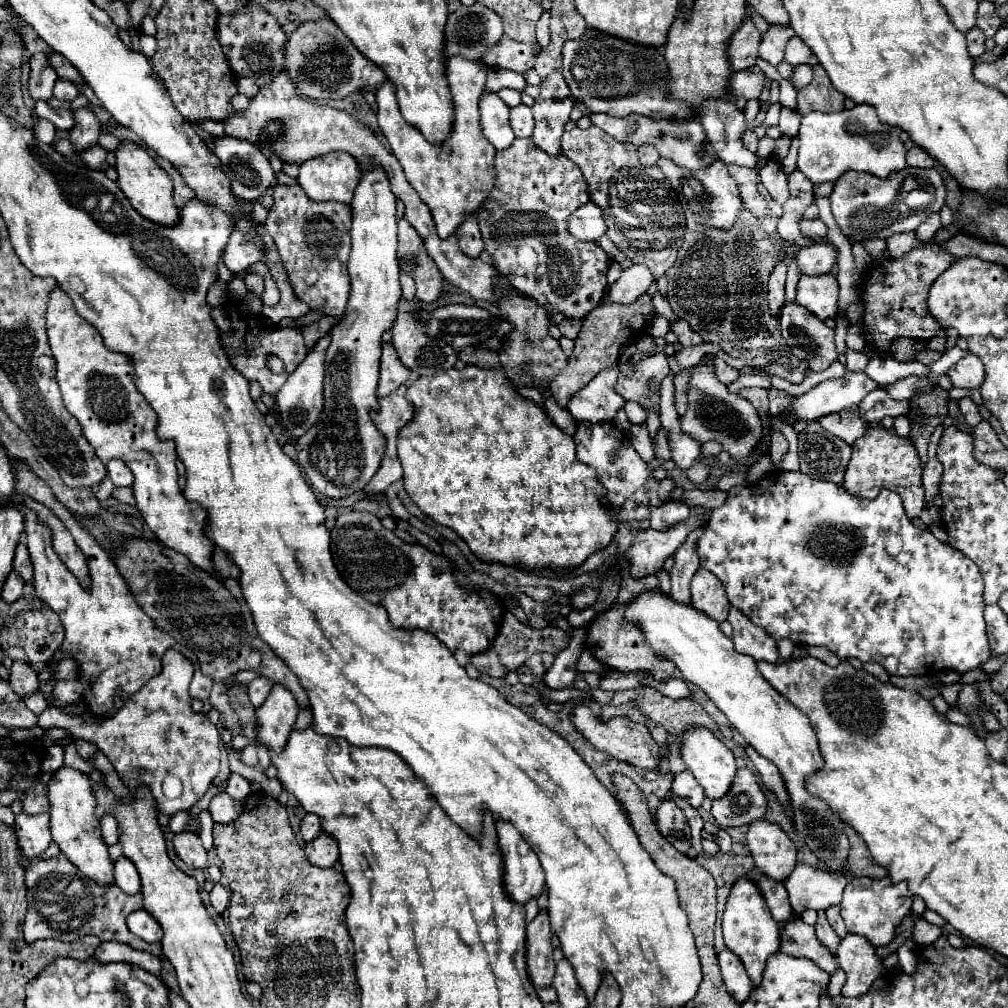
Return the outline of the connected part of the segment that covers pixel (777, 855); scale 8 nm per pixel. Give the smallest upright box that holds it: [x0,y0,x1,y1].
[746,819,796,881]

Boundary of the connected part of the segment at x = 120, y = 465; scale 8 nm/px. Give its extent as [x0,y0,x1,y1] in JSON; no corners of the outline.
[106,459,134,487]

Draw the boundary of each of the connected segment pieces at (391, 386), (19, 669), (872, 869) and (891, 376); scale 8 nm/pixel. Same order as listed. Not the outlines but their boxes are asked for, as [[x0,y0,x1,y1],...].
[[378,343,410,397],[10,661,38,697],[844,825,888,877],[865,354,928,386]]

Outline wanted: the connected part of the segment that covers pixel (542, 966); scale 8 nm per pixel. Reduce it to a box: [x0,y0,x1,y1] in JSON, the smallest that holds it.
[526,911,556,991]

